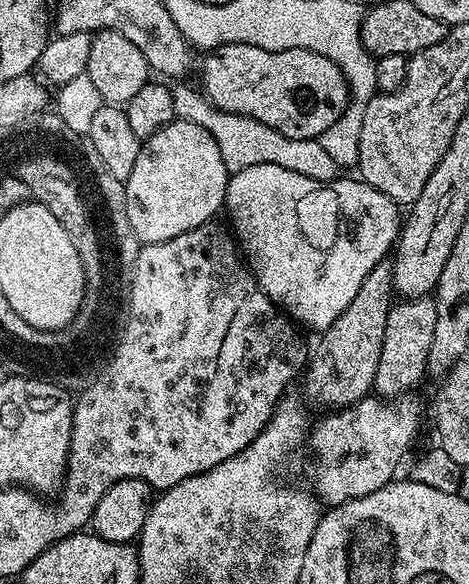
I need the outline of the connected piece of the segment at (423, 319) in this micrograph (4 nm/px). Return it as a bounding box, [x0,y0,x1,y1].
[374,297,437,400]

